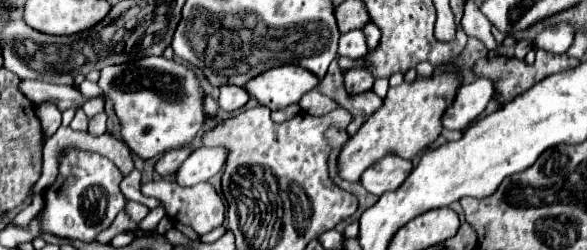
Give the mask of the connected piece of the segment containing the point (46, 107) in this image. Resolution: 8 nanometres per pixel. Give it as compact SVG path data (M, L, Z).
M44 103L44 105L38 105L36 107L36 117L40 119L40 125L42 125L42 135L44 135L44 141L56 133L56 129L60 127L60 121L62 121L62 113L56 105L52 103Z

